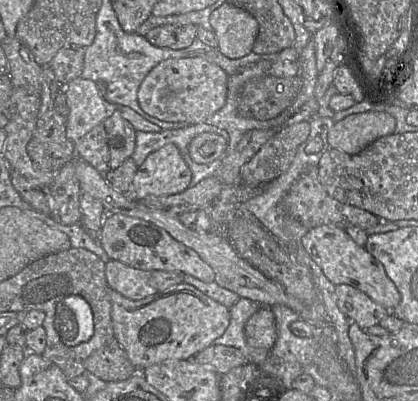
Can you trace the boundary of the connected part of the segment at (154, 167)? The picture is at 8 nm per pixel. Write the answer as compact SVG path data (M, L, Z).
M168 144L149 154L137 168L128 195L143 199L178 194L190 186L191 178L191 170L178 148Z

